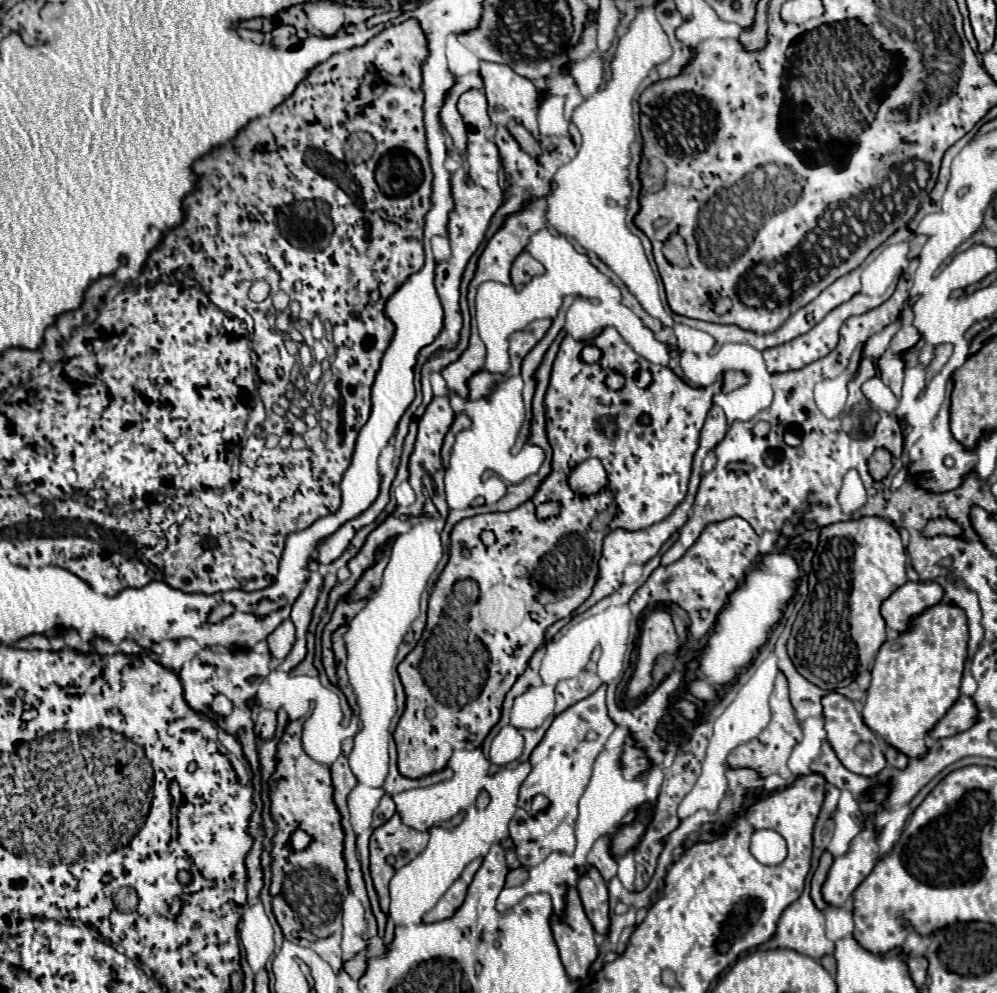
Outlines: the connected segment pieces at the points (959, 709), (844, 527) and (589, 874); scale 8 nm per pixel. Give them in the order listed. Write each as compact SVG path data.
M960 695L958 701L950 707L950 711L930 731L930 735L934 739L944 739L968 731L976 721L978 721L978 707L974 707L974 699L968 695Z
M864 517L860 521L834 523L820 531L820 545L812 561L810 595L800 609L792 635L788 639L788 655L798 673L820 687L822 691L838 691L846 679L854 681L862 671L870 671L874 657L886 641L886 623L880 615L882 603L904 583L906 577L906 551L898 529L882 517Z
M588 869L578 879L578 893L584 905L584 911L598 935L608 935L610 929L610 907L608 907L608 889L606 881L596 869Z

